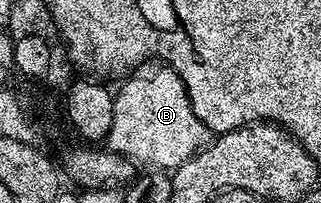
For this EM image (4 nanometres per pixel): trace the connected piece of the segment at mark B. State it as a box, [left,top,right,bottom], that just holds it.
[106,68,210,172]

